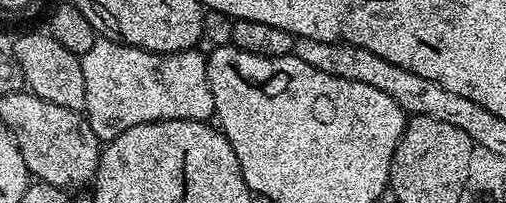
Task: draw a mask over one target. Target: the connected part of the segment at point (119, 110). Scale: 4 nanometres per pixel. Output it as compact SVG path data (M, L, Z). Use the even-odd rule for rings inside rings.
M95 39L92 47L81 54L84 71L84 116L92 127L99 142L105 143L116 139L128 127L136 127L153 121L205 121L214 117L212 87L208 87L205 52L198 53L197 48L185 49L179 53L153 53L140 47L121 45L119 41Z

